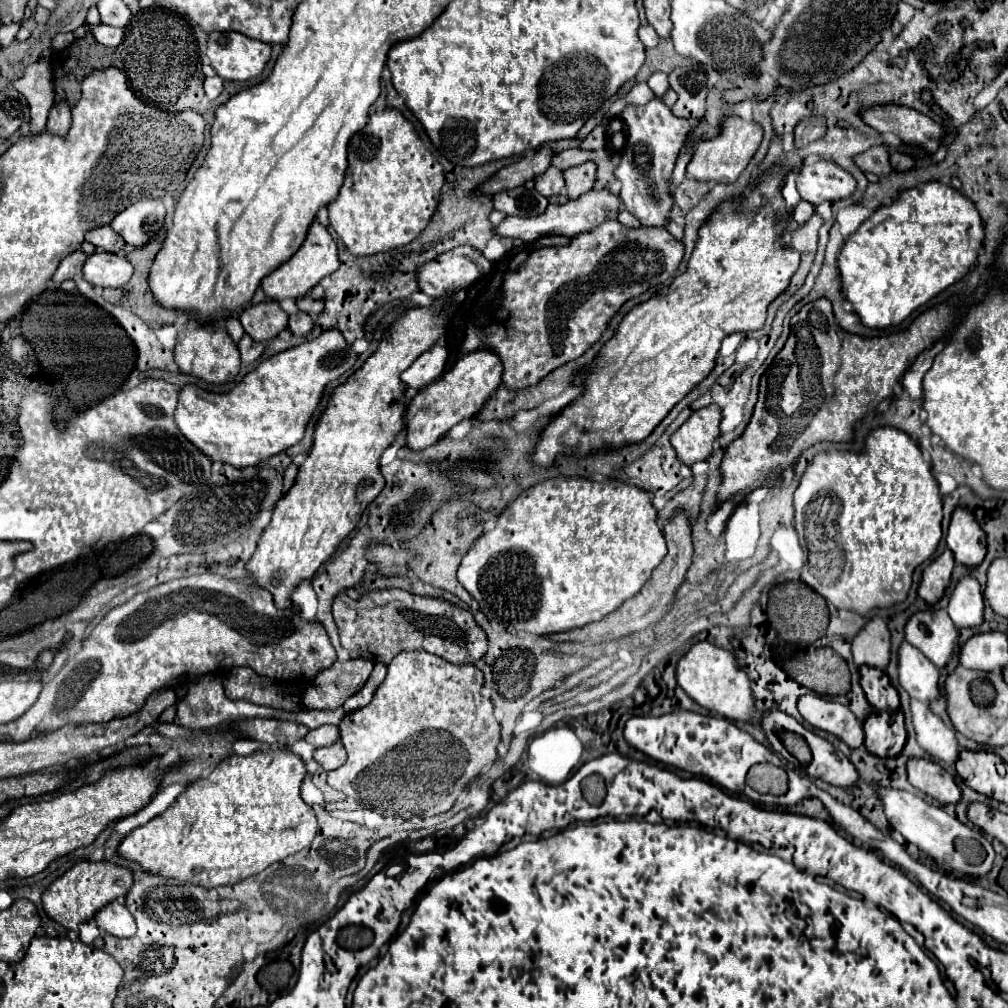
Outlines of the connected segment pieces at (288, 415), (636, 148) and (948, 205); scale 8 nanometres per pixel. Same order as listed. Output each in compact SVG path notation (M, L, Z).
M328 329L312 341L306 341L292 349L276 353L270 359L264 359L232 391L210 393L198 385L184 385L178 393L178 407L174 413L174 423L180 429L180 433L210 461L228 463L236 469L256 465L256 463L270 459L272 455L286 451L286 449L294 447L296 443L300 443L300 439L304 437L306 423L312 417L324 387L330 381L338 379L342 373L350 371L354 361L356 361L356 353L352 353L352 349L344 341L344 337L340 337L340 333L336 333L336 329Z
M658 97L646 105L626 105L620 117L630 129L630 153L622 153L614 171L616 179L622 183L620 199L624 201L626 209L642 221L642 225L664 225L666 213L674 203L672 195L668 195L672 169L690 131L690 123L688 119L676 117Z
M930 181L904 191L894 203L878 207L848 239L838 257L842 291L858 313L860 321L872 329L900 325L918 307L932 301L936 295L958 283L976 263L978 249L984 241L984 225L978 209L968 197L950 185Z

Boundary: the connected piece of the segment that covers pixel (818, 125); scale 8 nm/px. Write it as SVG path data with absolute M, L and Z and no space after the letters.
M812 117L812 119L802 121L796 127L794 143L796 143L796 147L804 147L804 145L820 139L822 135L824 135L824 119L822 117Z

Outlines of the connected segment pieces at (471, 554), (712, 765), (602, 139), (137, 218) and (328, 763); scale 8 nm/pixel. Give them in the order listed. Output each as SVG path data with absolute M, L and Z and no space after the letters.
M556 477L556 479L546 479L534 487L528 487L526 491L522 491L522 495L512 501L504 513L500 515L496 527L484 535L480 535L472 549L464 555L460 567L458 567L458 581L464 585L464 589L480 603L482 613L488 619L494 621L502 621L506 625L512 625L520 631L532 633L532 635L550 635L550 633L560 633L560 631L570 631L594 621L600 621L604 615L612 613L614 609L618 609L626 599L634 597L642 585L650 579L652 571L660 565L660 561L666 555L666 543L664 543L664 535L656 523L656 509L652 505L652 495L636 485L624 483L624 481L592 481L592 479L574 479L574 477Z
M672 711L660 717L632 717L624 727L626 741L648 757L708 777L730 793L740 793L748 765L770 761L772 751L758 743L750 733L738 729L730 719L708 717L692 711Z
M598 125L596 129L592 129L588 133L588 137L584 141L580 141L580 147L582 149L588 149L588 151L594 151L594 149L601 149L606 144L606 128L602 125Z
M146 199L124 209L110 227L132 247L148 245L164 225L164 203Z
M336 741L332 743L330 747L323 747L314 751L314 761L326 769L326 771L332 771L332 769L338 769L344 761L346 761L346 749L342 745L342 741Z

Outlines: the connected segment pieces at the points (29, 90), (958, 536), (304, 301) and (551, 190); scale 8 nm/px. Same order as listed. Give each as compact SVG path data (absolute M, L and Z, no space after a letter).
M46 59L30 65L24 77L10 81L10 85L26 97L30 103L30 133L38 133L46 127L48 111L54 105L54 85L52 69Z
M966 507L954 509L946 541L958 563L974 567L986 557L986 533Z
M308 295L296 299L296 305L300 311L304 311L308 315L320 315L324 311L324 299L312 299Z
M548 167L542 175L538 175L534 179L534 189L538 193L542 193L544 197L552 197L552 195L560 195L564 191L564 177L562 171L556 167Z

